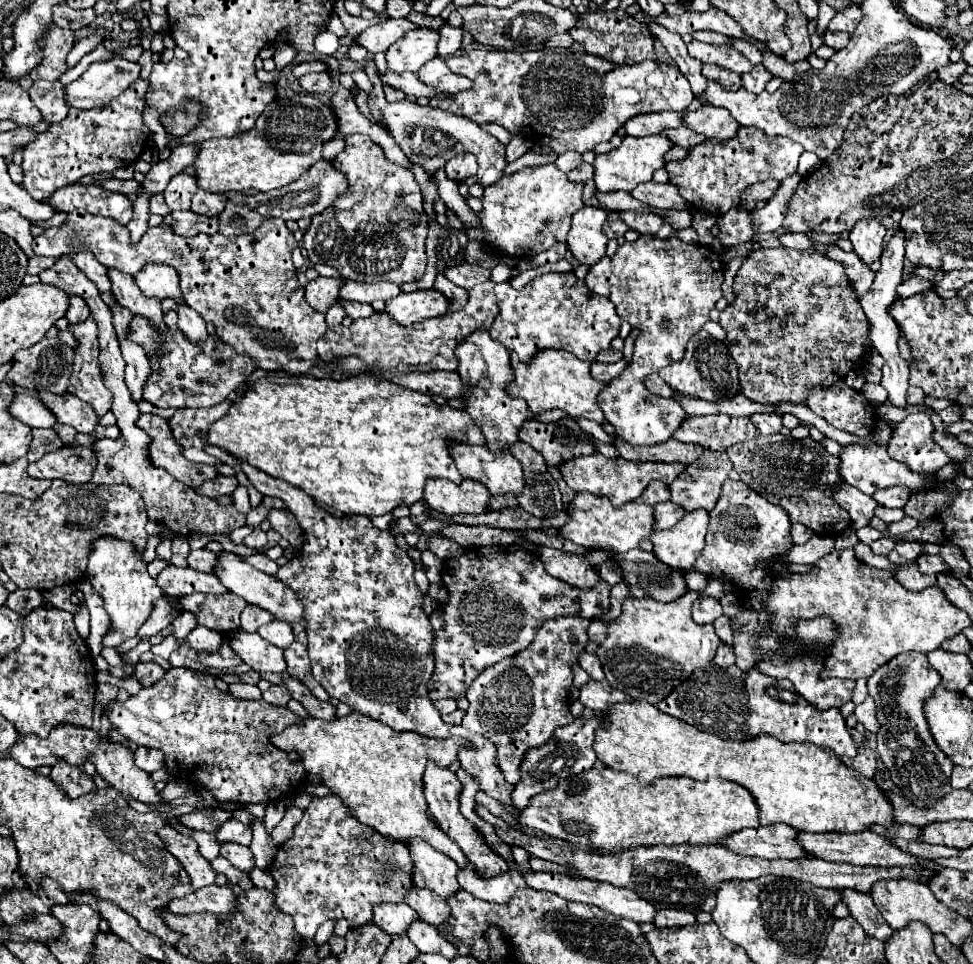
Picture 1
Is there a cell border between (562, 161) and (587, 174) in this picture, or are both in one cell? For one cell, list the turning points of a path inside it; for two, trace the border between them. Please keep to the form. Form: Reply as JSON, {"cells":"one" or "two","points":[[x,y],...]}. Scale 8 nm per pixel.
{"cells":"two","points":[[567,174],[571,172],[571,170],[577,168],[579,164],[582,164],[584,162]]}

